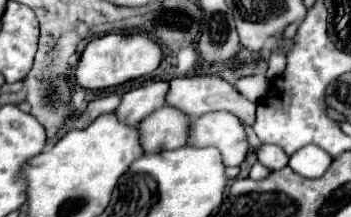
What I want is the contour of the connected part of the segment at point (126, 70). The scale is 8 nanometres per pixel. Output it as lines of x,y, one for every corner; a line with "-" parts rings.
107,33
103,37
95,37
85,47
81,61
75,69
75,79
85,89
107,89
121,85
125,81
143,77
153,73
161,63
161,45
147,35
121,35
121,33

